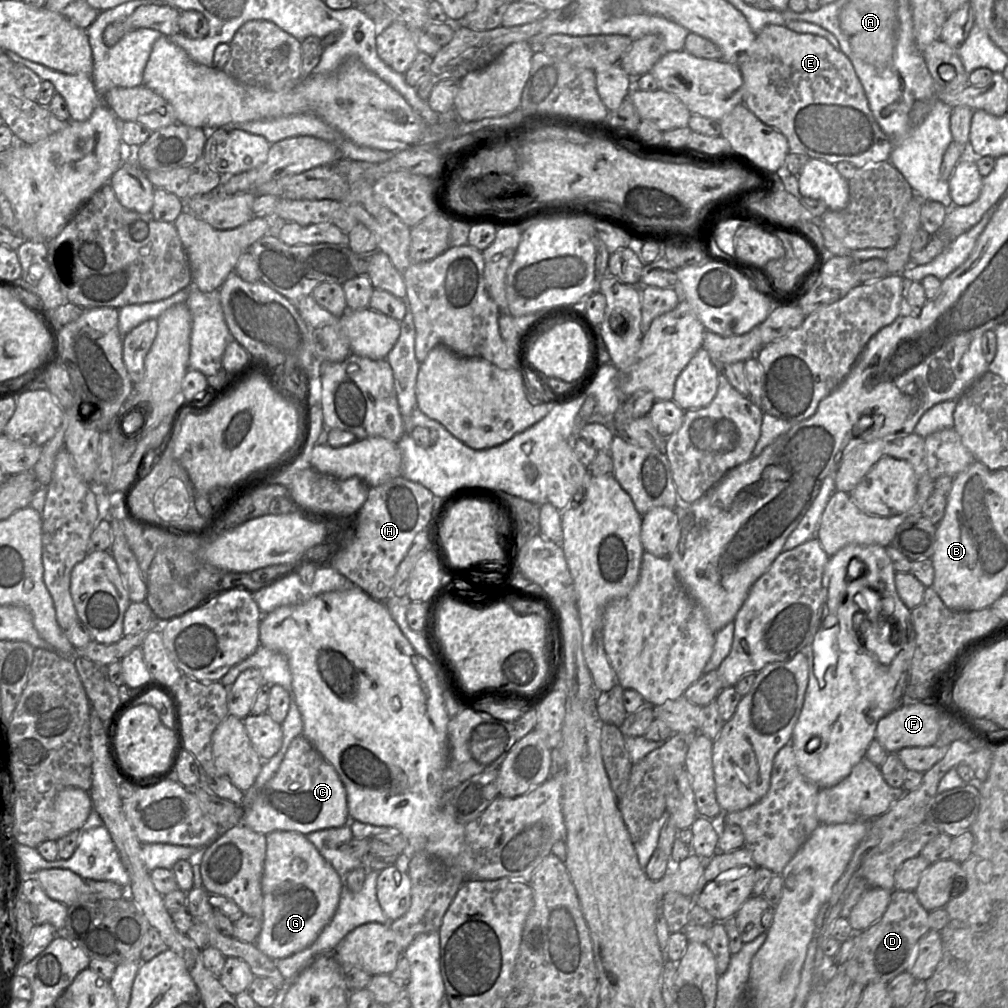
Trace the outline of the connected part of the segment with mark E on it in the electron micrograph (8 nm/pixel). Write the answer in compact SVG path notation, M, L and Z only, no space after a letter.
M767 25L756 34L754 43L741 57L739 70L744 81L743 103L763 123L786 137L790 152L833 165L848 162L857 169L889 161L893 141L879 127L851 61L825 38L796 33L786 26Z

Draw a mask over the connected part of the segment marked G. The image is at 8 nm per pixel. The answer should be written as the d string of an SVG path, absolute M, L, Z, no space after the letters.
M294 831L267 834L262 930L255 942L257 948L269 958L280 960L312 945L333 918L342 887L342 878L305 835Z

